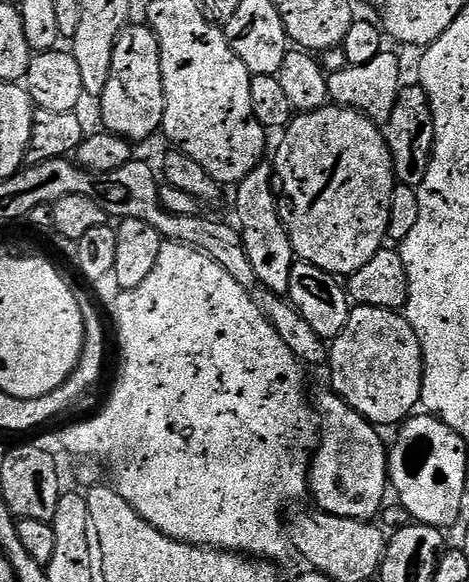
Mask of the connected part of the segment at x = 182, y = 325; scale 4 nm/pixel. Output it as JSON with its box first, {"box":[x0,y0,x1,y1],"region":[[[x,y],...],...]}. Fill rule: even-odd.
{"box":[63,242,317,562],"region":[[[164,242],[164,243],[163,243],[163,245],[162,245],[162,246],[161,246],[161,254],[157,254],[157,266],[156,266],[156,267],[155,267],[155,269],[153,269],[153,271],[152,271],[152,272],[150,272],[150,274],[149,274],[149,278],[145,278],[145,282],[141,282],[141,286],[133,286],[133,287],[132,287],[132,288],[125,288],[125,289],[122,289],[122,291],[120,291],[120,292],[119,292],[119,293],[118,293],[118,295],[119,295],[119,297],[117,297],[117,298],[116,298],[116,300],[115,300],[115,305],[113,305],[113,306],[112,306],[112,308],[111,308],[111,312],[112,312],[112,314],[113,314],[113,315],[115,315],[115,332],[116,332],[116,334],[117,334],[117,335],[119,335],[119,352],[120,352],[120,354],[121,354],[121,355],[123,355],[123,365],[121,365],[121,366],[120,366],[120,368],[119,368],[119,381],[117,381],[117,382],[116,382],[116,384],[115,384],[115,389],[113,389],[113,390],[112,390],[112,392],[111,392],[111,397],[109,397],[109,398],[108,398],[108,400],[107,400],[107,405],[105,405],[105,406],[104,406],[104,408],[103,408],[103,409],[101,409],[101,410],[100,410],[100,412],[99,412],[99,413],[97,413],[97,414],[96,414],[96,416],[91,416],[91,417],[89,417],[89,418],[88,418],[88,420],[83,420],[83,421],[81,421],[81,422],[80,422],[80,424],[75,424],[75,425],[73,425],[73,426],[72,426],[72,428],[67,428],[67,429],[65,429],[65,430],[64,430],[64,432],[63,432],[63,448],[64,448],[64,450],[65,450],[65,451],[67,451],[67,452],[72,452],[72,454],[73,454],[73,455],[75,455],[75,456],[83,456],[83,457],[79,457],[79,458],[86,458],[86,459],[87,459],[87,460],[88,460],[88,461],[91,461],[91,462],[98,462],[98,463],[99,463],[99,464],[100,464],[100,465],[102,465],[102,467],[103,467],[103,468],[104,468],[104,469],[105,469],[105,472],[106,472],[106,475],[107,475],[107,472],[108,472],[108,474],[109,474],[109,475],[111,475],[111,480],[112,480],[112,481],[111,481],[111,480],[110,480],[110,483],[111,483],[111,484],[112,484],[112,485],[113,485],[113,487],[114,487],[114,489],[115,489],[115,491],[116,491],[116,492],[118,492],[118,494],[119,494],[119,496],[120,496],[120,497],[121,497],[121,498],[125,498],[125,502],[129,502],[129,506],[133,506],[133,510],[134,510],[134,511],[135,511],[135,512],[136,512],[136,514],[138,514],[138,515],[139,515],[139,517],[140,517],[140,518],[141,518],[141,519],[143,519],[143,520],[144,520],[144,521],[145,521],[145,522],[149,522],[149,526],[153,526],[153,527],[154,527],[154,528],[156,528],[156,529],[157,529],[157,530],[158,530],[158,532],[160,532],[160,533],[161,533],[161,534],[165,534],[165,535],[166,535],[166,536],[168,536],[168,537],[169,537],[169,538],[173,538],[173,539],[174,539],[174,540],[180,540],[180,541],[181,541],[181,542],[185,542],[185,543],[186,543],[186,544],[198,544],[198,545],[199,545],[199,547],[201,547],[201,548],[218,548],[218,549],[220,549],[220,550],[222,550],[222,551],[225,551],[225,552],[234,552],[234,553],[236,553],[236,554],[246,554],[246,555],[247,555],[247,556],[248,556],[248,557],[251,557],[251,558],[266,558],[266,559],[267,559],[267,560],[268,560],[268,561],[271,561],[271,562],[279,562],[279,559],[281,559],[281,558],[282,558],[282,556],[283,556],[283,555],[285,555],[285,554],[286,554],[286,552],[289,552],[289,544],[288,544],[288,541],[287,541],[287,540],[286,540],[286,539],[285,539],[285,511],[284,511],[284,512],[283,512],[283,507],[285,507],[285,506],[286,506],[286,504],[291,504],[291,503],[293,503],[293,502],[294,502],[294,500],[299,500],[299,499],[301,499],[301,498],[302,498],[302,496],[303,496],[303,495],[304,495],[304,496],[305,496],[305,497],[306,497],[306,496],[307,496],[307,495],[308,495],[308,492],[309,492],[309,485],[308,485],[308,476],[309,476],[309,475],[310,475],[310,473],[311,473],[311,462],[312,462],[312,455],[313,455],[313,453],[314,453],[314,451],[315,451],[315,449],[316,449],[316,443],[317,443],[317,417],[316,417],[316,413],[315,413],[315,412],[314,412],[314,411],[313,411],[313,408],[312,408],[312,405],[311,405],[311,404],[310,404],[310,403],[309,403],[309,405],[307,405],[307,396],[306,396],[306,394],[305,394],[305,393],[303,393],[303,372],[302,372],[302,370],[303,370],[303,371],[304,371],[304,369],[303,369],[303,368],[302,368],[302,367],[301,367],[301,361],[300,361],[300,360],[299,360],[299,359],[297,359],[297,358],[296,358],[296,357],[295,357],[295,355],[294,355],[294,354],[293,354],[293,350],[289,350],[289,346],[285,346],[285,342],[281,342],[281,338],[280,338],[280,337],[279,337],[279,335],[278,335],[278,334],[277,334],[277,330],[273,330],[273,326],[272,326],[272,325],[271,325],[271,323],[270,323],[270,322],[268,322],[268,321],[267,321],[267,319],[265,319],[265,317],[263,317],[263,312],[262,312],[262,310],[261,310],[261,309],[259,309],[259,307],[257,307],[257,306],[256,306],[256,304],[255,304],[255,297],[254,297],[254,295],[252,295],[252,293],[251,293],[251,292],[250,292],[250,291],[248,291],[248,292],[246,292],[246,290],[245,290],[245,289],[243,289],[243,288],[246,288],[246,287],[244,287],[244,285],[243,285],[243,284],[242,284],[242,283],[241,283],[241,281],[240,281],[240,280],[238,280],[238,279],[237,279],[237,278],[233,278],[233,277],[232,277],[232,276],[231,276],[231,275],[230,275],[230,274],[229,274],[229,273],[227,273],[227,272],[226,272],[226,271],[225,271],[225,266],[221,266],[221,265],[220,265],[220,264],[218,264],[218,263],[217,263],[217,261],[215,261],[215,260],[214,260],[214,259],[213,259],[213,257],[212,257],[212,256],[210,256],[210,255],[209,255],[209,254],[205,254],[205,253],[204,253],[204,252],[202,252],[202,251],[201,251],[201,250],[197,250],[197,249],[196,249],[196,248],[190,248],[190,247],[189,247],[189,245],[187,245],[187,244],[177,244],[177,243],[174,243],[174,242]]]}

